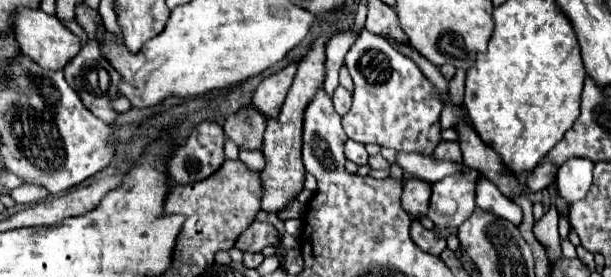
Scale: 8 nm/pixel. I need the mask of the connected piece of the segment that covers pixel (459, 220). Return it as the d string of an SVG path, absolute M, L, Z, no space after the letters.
M445 176L445 180L433 184L427 216L435 226L461 226L473 210L473 176Z

